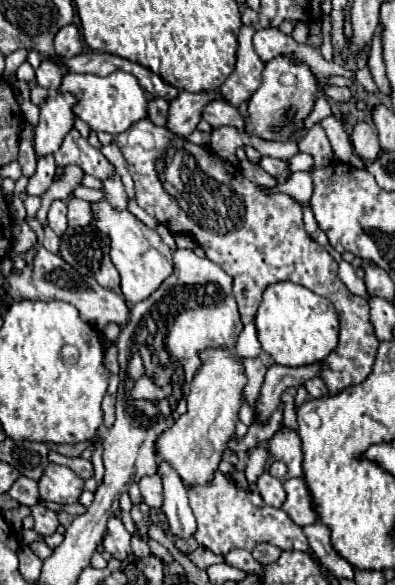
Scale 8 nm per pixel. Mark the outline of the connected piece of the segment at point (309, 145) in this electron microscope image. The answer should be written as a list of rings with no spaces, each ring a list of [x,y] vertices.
[[[314,125],[308,131],[308,135],[302,141],[298,141],[298,151],[308,153],[314,159],[316,169],[322,169],[322,167],[330,165],[330,161],[334,157],[332,147],[328,143],[328,137],[326,137],[326,133],[322,131],[320,125]]]

